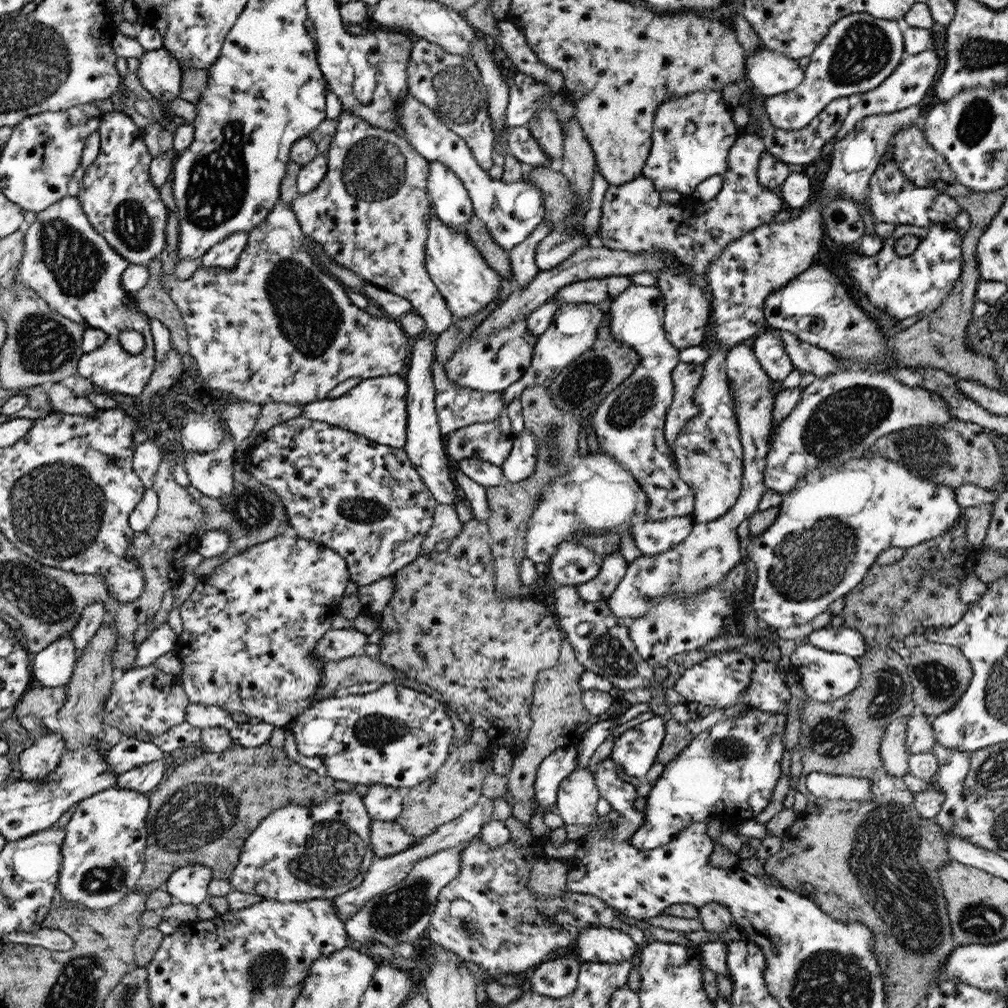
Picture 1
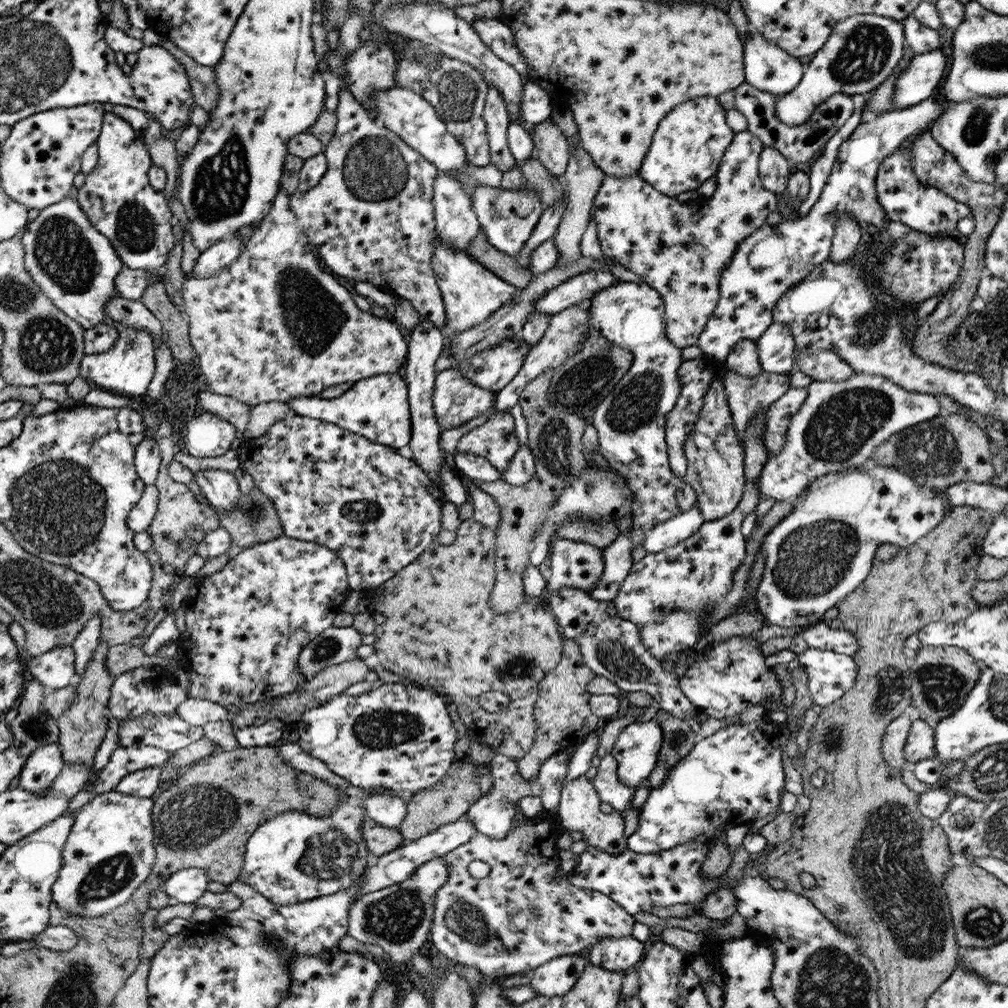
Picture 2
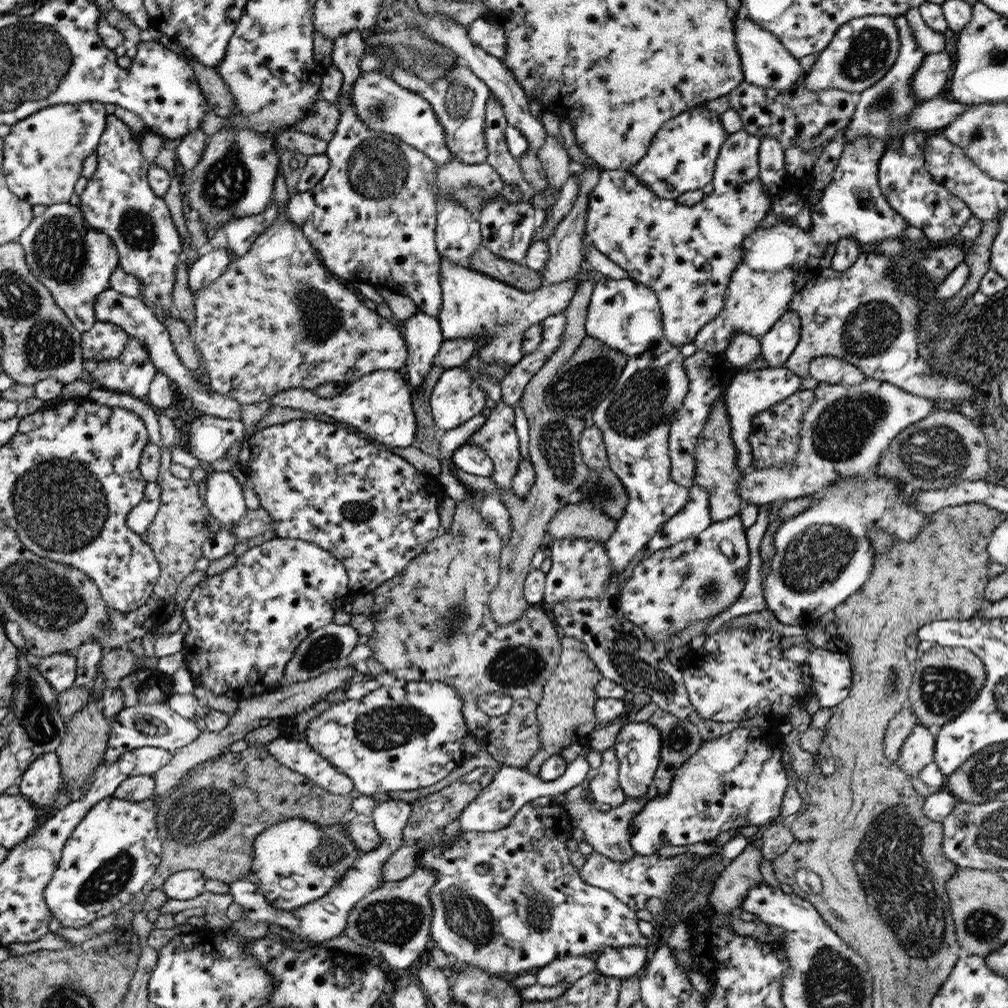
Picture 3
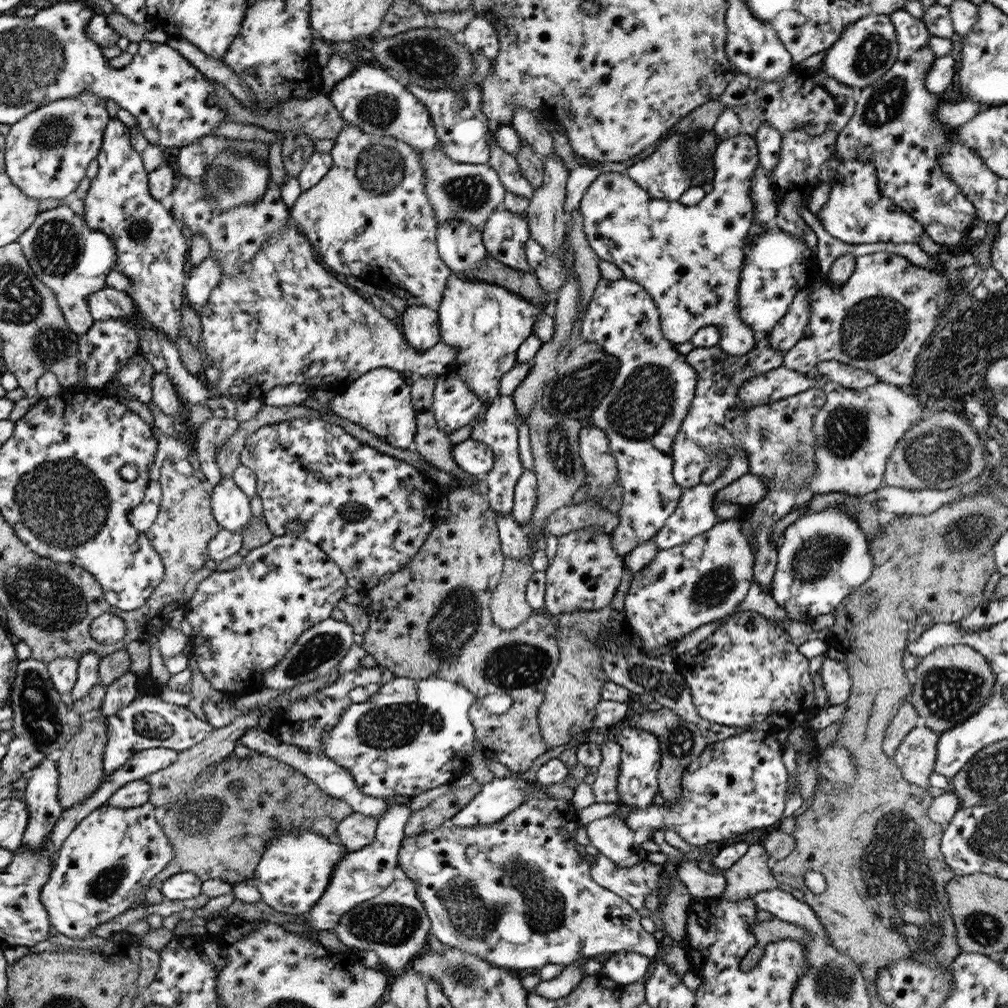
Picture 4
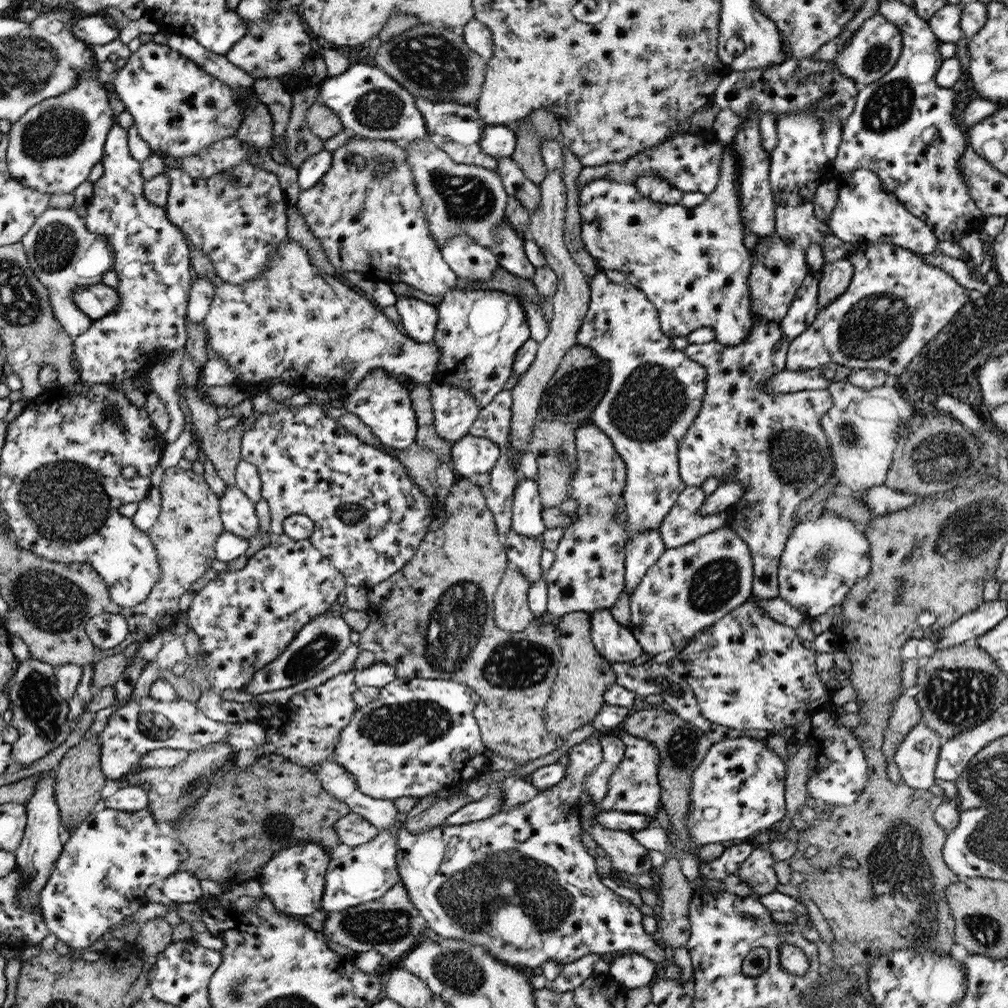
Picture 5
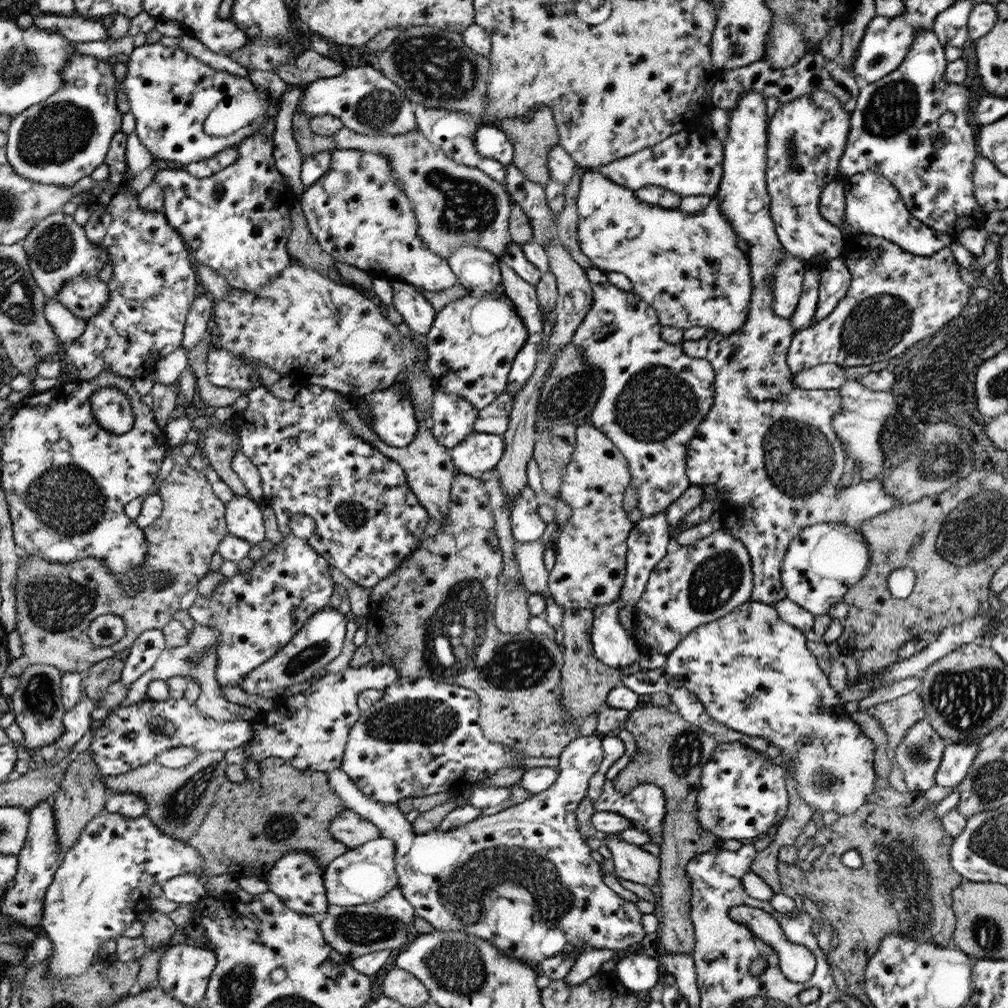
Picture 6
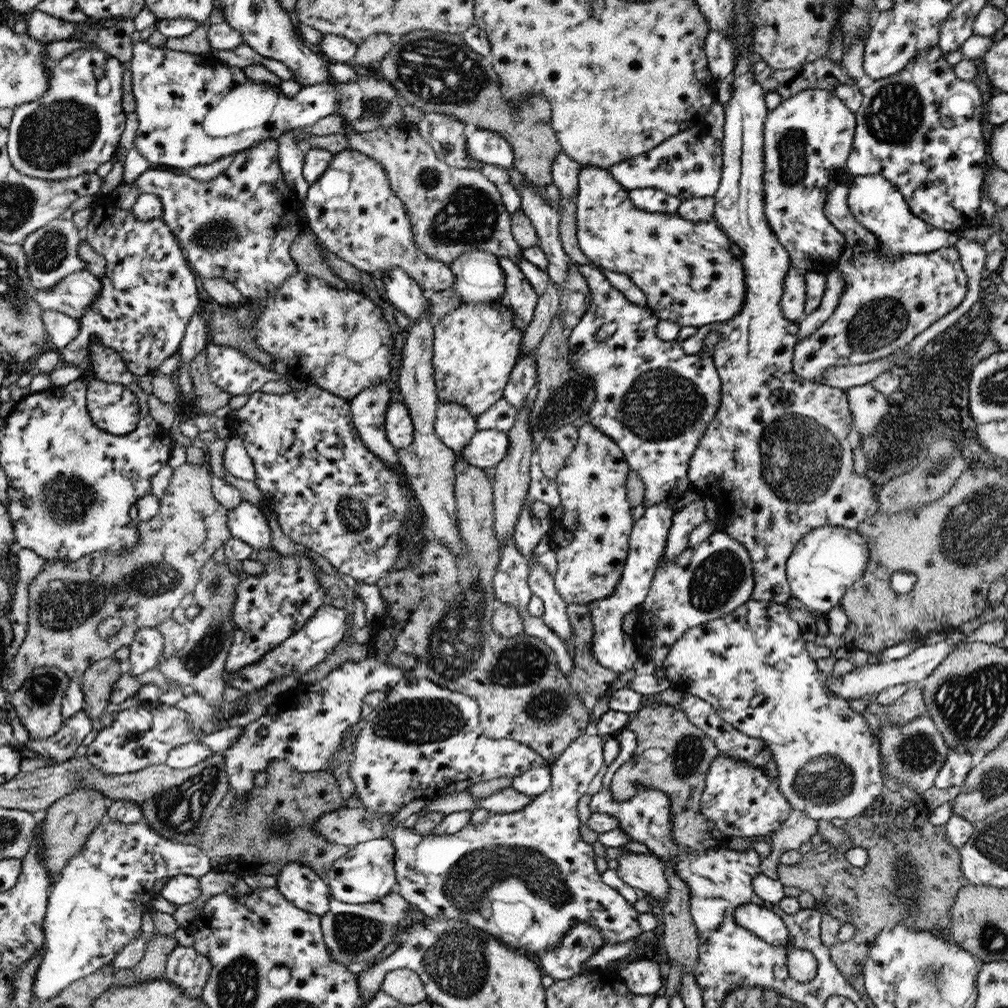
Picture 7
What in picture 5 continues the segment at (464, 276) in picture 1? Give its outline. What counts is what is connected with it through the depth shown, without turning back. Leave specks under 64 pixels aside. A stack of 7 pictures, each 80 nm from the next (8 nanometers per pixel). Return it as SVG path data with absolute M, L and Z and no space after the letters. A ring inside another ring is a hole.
M453 287L436 308L437 329L431 342L438 347L441 359L434 381L468 391L481 408L490 405L513 374L517 350L531 338L522 302L500 290L462 291Z

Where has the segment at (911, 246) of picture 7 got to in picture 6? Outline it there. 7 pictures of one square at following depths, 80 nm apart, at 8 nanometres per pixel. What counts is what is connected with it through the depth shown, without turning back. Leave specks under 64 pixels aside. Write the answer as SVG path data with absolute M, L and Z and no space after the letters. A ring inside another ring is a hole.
M865 171L852 177L844 178L842 184L846 187L845 214L843 224L838 226L847 238L848 232L863 232L875 237L882 237L910 255L933 256L936 252L947 248L955 238L952 235L941 233L920 222L906 208L900 194L892 184L880 174Z

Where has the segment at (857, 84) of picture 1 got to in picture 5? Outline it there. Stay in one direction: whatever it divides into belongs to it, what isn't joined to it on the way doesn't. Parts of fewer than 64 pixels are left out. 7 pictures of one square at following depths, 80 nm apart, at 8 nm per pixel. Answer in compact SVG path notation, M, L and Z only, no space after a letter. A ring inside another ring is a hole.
M882 15L870 17L855 32L855 36L840 47L837 58L833 61L838 72L850 77L859 87L869 85L882 78L899 59L903 49L903 36L899 26Z

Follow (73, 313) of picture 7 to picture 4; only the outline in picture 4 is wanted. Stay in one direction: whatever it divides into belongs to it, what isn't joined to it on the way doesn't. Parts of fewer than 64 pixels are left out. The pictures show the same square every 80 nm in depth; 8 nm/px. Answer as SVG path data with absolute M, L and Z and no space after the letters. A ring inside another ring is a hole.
M111 288L92 293L88 298L88 307L96 321L106 319L126 319L135 324L135 306L126 291L117 291Z

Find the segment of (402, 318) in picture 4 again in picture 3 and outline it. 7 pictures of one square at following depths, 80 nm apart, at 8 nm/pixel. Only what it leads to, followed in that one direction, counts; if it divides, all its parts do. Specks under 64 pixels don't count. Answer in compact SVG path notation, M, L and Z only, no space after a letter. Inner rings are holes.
M416 311L400 323L407 335L409 350L408 370L404 374L414 396L422 388L423 380L427 379L434 357L445 340L439 320L424 311Z

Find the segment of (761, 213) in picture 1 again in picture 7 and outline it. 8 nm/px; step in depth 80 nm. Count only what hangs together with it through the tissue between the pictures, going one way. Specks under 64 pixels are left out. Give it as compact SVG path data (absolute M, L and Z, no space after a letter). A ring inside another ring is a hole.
M582 165L575 198L577 242L581 252L596 266L629 276L648 299L648 306L659 320L671 320L681 327L717 326L740 312L744 304L746 283L742 260L731 252L732 242L714 217L686 220L677 212L646 212L636 208L608 169Z

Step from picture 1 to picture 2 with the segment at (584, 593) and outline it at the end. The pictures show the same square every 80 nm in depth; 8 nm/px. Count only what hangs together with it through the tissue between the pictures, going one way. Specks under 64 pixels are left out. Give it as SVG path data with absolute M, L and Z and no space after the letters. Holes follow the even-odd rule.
M618 281L611 287L596 292L591 298L589 318L591 328L599 330L604 338L611 343L631 351L633 361L628 372L616 383L612 392L603 398L596 407L592 416L592 425L596 428L599 438L600 453L606 458L611 470L623 476L632 488L633 504L631 510L632 528L630 532L620 534L603 548L605 562L604 572L600 580L586 592L596 600L612 601L618 595L623 580L628 576L633 565L632 550L640 546L645 539L645 534L662 522L666 522L677 514L691 509L697 502L695 490L685 481L676 476L669 465L667 444L665 439L665 426L668 413L674 408L680 397L680 381L678 369L683 363L681 349L676 348L666 336L664 320L664 303L660 293L648 284Z

